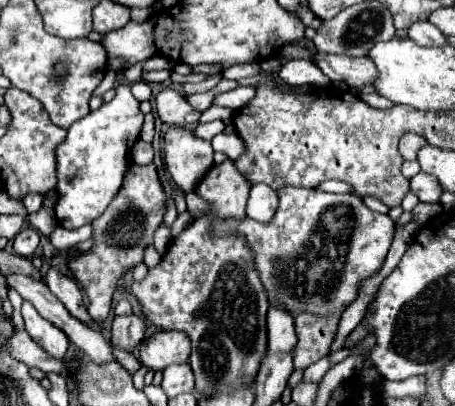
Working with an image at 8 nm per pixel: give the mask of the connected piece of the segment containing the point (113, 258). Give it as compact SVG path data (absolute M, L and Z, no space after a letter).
M132 164L126 172L124 184L118 192L118 196L112 200L108 210L92 222L94 226L94 248L70 262L70 270L78 282L88 292L90 304L88 314L94 322L104 322L110 314L110 300L114 292L114 284L128 268L134 268L138 262L142 262L144 248L152 244L152 236L156 226L160 226L160 220L164 218L166 210L166 194L160 186L156 166L136 166Z

